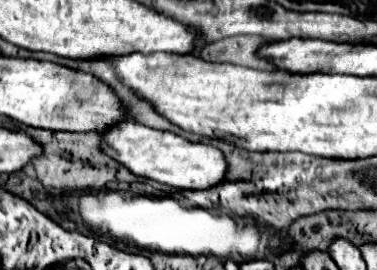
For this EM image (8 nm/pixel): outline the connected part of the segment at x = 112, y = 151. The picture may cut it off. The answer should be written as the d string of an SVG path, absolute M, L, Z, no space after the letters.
M132 120L110 128L102 136L104 136L102 150L110 158L124 164L136 176L144 176L162 184L170 184L182 190L206 190L206 188L222 184L228 174L228 162L222 150L212 144L190 142L172 132L154 130Z

